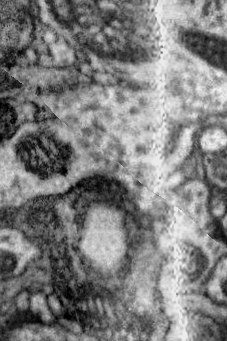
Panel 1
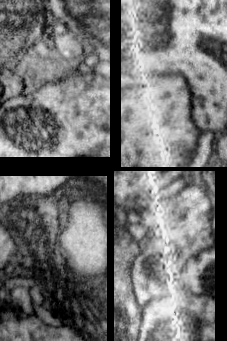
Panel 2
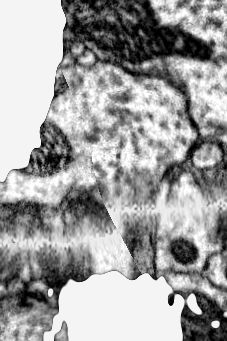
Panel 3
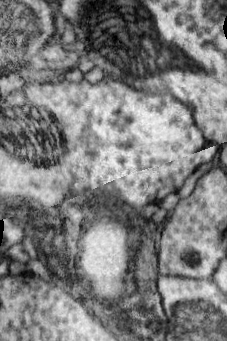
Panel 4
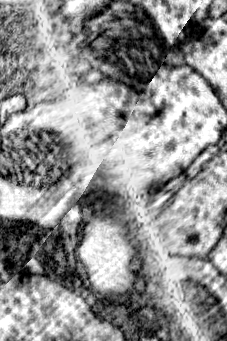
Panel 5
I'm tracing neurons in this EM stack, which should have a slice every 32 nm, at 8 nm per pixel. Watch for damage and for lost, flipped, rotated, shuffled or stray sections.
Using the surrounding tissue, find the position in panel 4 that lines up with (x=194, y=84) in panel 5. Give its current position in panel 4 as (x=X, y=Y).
(x=173, y=109)

